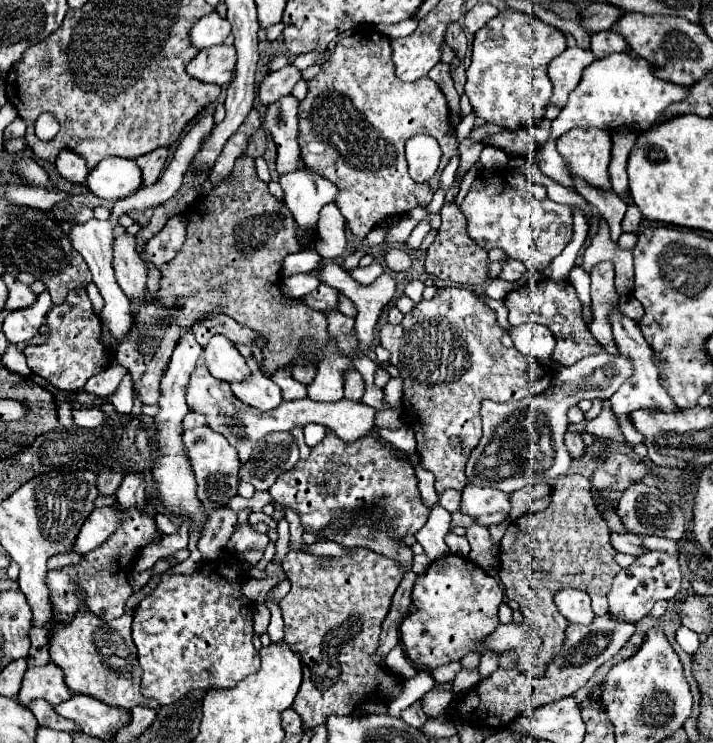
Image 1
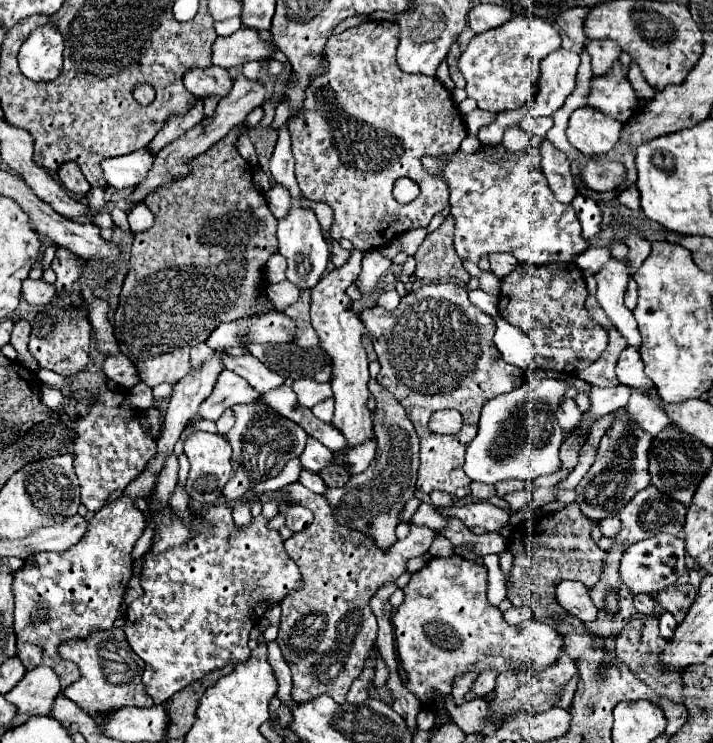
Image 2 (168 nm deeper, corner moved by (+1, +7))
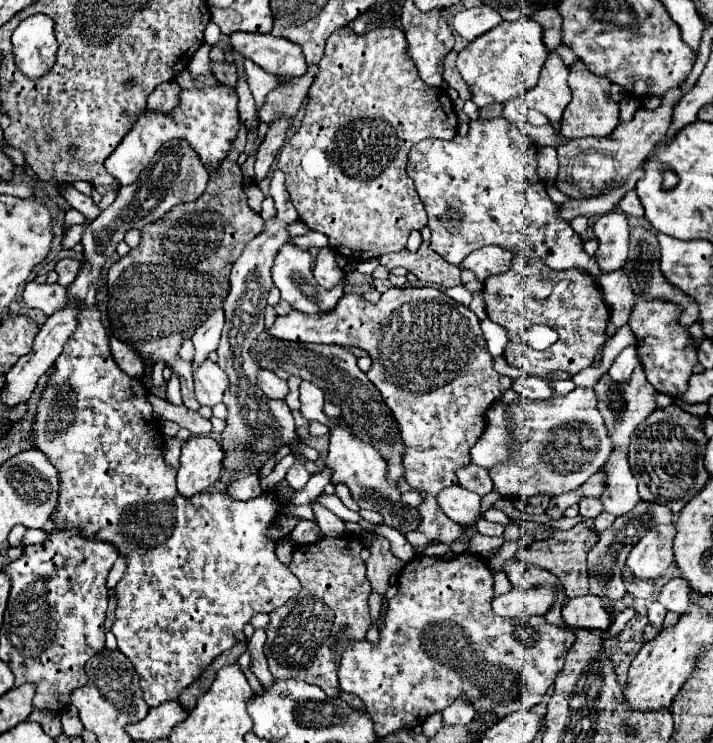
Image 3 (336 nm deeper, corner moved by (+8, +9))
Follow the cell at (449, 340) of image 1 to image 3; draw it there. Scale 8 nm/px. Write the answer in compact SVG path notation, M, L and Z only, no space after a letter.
M390 288L382 294L378 304L370 304L360 294L344 294L332 312L320 312L308 316L304 312L292 310L286 316L276 316L274 324L268 328L268 334L280 340L292 342L316 342L316 344L338 344L338 346L358 346L366 350L372 358L372 368L368 370L370 382L380 390L384 402L390 406L394 418L400 424L402 440L406 442L404 468L406 482L410 488L422 488L426 498L420 512L420 524L416 530L406 534L406 540L414 548L424 548L432 540L442 544L454 544L464 540L466 528L448 520L436 504L440 490L458 486L456 470L470 464L470 448L476 444L476 436L484 432L484 414L494 400L498 400L508 388L512 388L512 378L502 376L494 370L494 358L490 356L484 334L480 328L480 318L468 308L448 298L438 288Z

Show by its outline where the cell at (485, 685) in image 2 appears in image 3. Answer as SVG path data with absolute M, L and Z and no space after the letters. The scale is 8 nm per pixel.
M456 700L448 708L444 708L442 716L444 724L468 724L476 718L476 710L472 708L472 704L468 704L468 700Z

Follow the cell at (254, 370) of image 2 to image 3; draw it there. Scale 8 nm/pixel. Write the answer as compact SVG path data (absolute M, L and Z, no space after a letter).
M260 370L258 372L258 386L268 398L284 398L288 394L286 380L280 380L272 370Z

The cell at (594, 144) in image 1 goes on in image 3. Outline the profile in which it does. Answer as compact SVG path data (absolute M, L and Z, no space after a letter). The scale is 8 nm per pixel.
M578 60L570 66L568 86L572 90L572 100L566 106L560 126L558 126L560 134L566 140L586 138L586 136L608 136L620 124L620 108L608 94L610 84L612 82L606 76L596 76L594 72L588 72L588 66L582 60Z

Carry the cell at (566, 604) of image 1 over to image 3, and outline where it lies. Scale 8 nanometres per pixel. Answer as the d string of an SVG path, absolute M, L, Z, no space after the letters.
M592 594L570 598L562 606L562 618L566 624L574 628L598 628L598 630L610 628L610 614L606 604Z

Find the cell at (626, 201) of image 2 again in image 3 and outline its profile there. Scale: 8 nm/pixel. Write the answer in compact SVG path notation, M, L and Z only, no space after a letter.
M628 192L628 196L624 196L624 200L620 200L618 210L622 210L626 216L642 216L644 208L636 196L636 192Z

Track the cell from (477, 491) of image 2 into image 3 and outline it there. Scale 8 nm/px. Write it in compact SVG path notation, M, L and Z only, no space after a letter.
M468 464L468 466L460 468L460 472L456 472L456 476L458 476L460 486L464 486L466 490L476 492L476 494L480 494L480 496L492 492L492 488L494 488L494 486L492 486L492 480L490 480L490 476L488 476L488 472L486 472L484 468L474 466L474 464Z

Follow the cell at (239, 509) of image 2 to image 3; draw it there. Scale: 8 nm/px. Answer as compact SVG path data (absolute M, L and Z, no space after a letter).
M248 474L248 476L242 476L234 482L230 482L228 486L228 494L236 500L248 500L248 498L254 498L262 492L260 488L260 482L258 482L258 474Z

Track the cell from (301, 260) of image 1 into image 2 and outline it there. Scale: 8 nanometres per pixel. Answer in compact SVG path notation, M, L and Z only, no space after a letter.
M279 252L273 254L267 260L267 266L265 266L265 278L267 278L267 282L269 284L285 282L285 268L287 268L287 262L283 262L283 256Z

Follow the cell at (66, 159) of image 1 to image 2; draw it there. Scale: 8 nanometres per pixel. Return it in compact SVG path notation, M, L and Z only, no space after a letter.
M65 162L59 168L59 180L69 192L73 192L77 196L85 196L91 188L91 184L83 178L83 172L79 170L79 166L75 162Z

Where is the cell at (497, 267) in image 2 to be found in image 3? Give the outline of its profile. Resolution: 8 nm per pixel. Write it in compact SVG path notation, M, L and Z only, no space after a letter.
M484 246L476 252L472 252L468 256L468 260L462 262L462 268L468 268L476 274L476 278L480 282L484 282L488 276L492 274L500 274L506 272L510 268L510 260L512 260L512 252L498 248L498 246Z

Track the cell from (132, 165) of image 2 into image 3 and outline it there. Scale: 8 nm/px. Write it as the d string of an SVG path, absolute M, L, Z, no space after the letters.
M220 84L216 88L202 88L202 90L182 90L180 94L180 106L176 112L170 112L168 116L146 110L144 116L134 124L134 128L126 134L126 138L120 142L120 146L108 156L104 162L106 170L122 184L132 184L144 166L152 160L156 150L172 138L184 138L200 156L202 164L212 170L216 164L220 164L222 158L226 158L232 140L238 132L238 96L228 86Z

